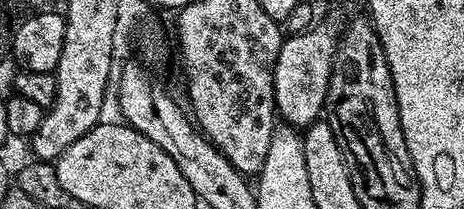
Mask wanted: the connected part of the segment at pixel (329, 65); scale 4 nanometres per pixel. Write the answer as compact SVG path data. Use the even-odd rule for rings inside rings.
M318 20L307 31L286 36L282 40L273 80L277 115L282 122L293 127L304 127L322 116L341 31L340 24Z

